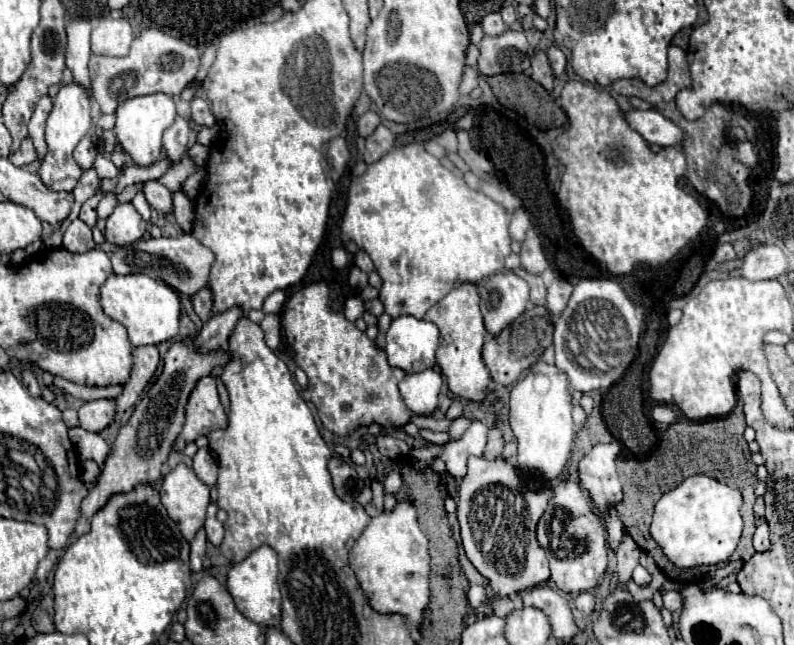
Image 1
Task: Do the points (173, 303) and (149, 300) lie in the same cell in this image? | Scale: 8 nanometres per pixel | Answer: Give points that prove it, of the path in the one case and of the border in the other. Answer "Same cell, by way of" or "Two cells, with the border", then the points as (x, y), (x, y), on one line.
Same cell, by way of (167, 306)

